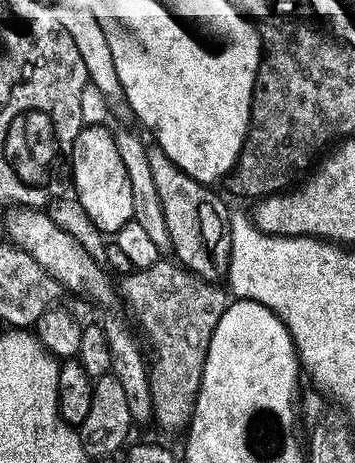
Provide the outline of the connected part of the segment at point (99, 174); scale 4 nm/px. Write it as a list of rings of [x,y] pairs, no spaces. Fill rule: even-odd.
[[[90,124],[80,129],[78,138],[72,143],[70,176],[76,187],[75,199],[80,201],[86,214],[95,222],[101,233],[114,234],[123,224],[133,219],[132,187],[118,155],[118,146],[112,137],[113,129],[104,124]]]

